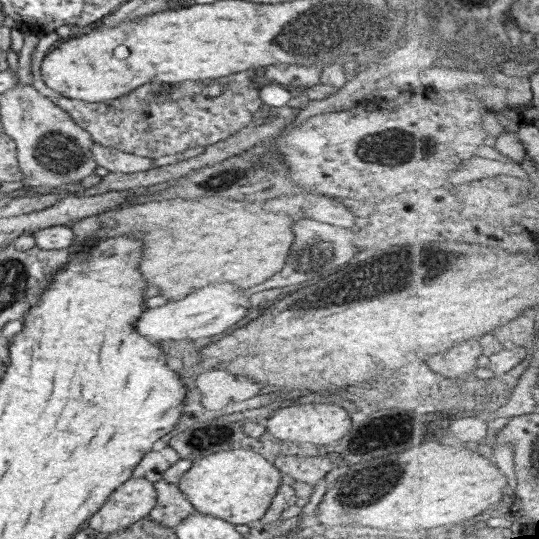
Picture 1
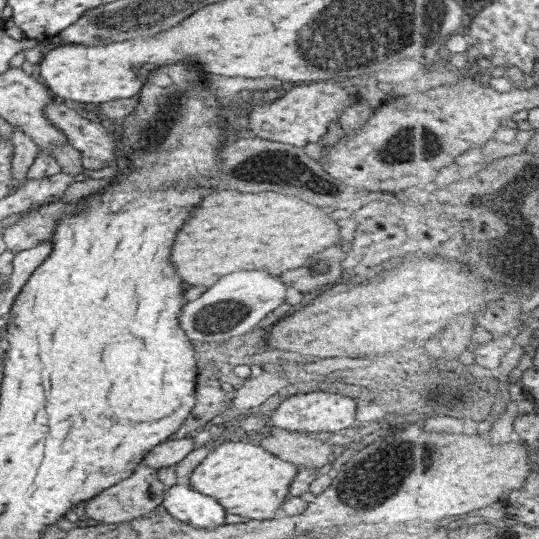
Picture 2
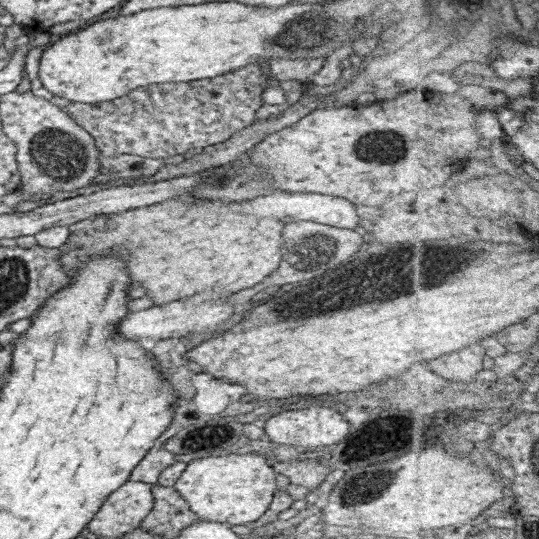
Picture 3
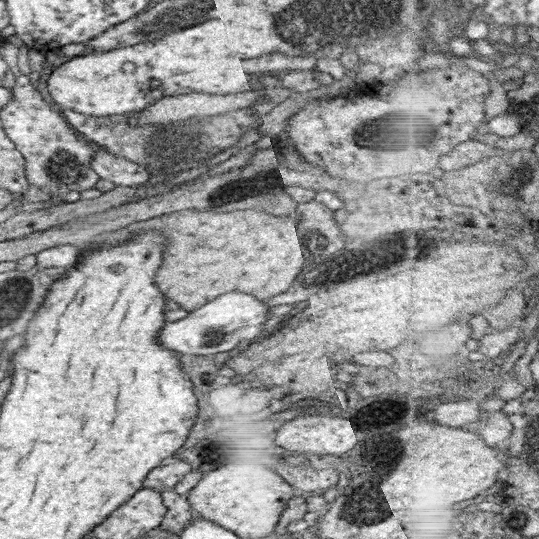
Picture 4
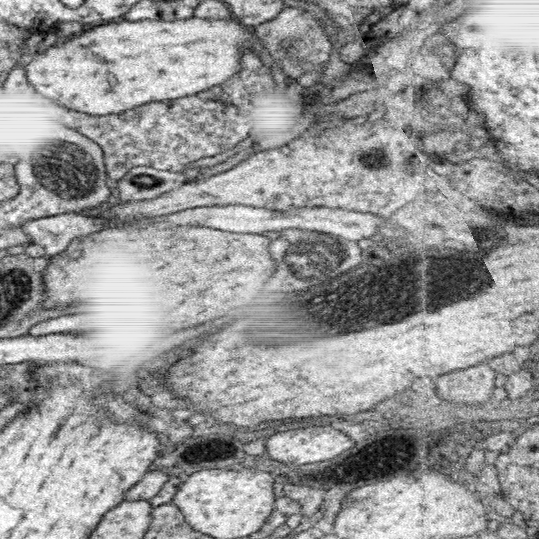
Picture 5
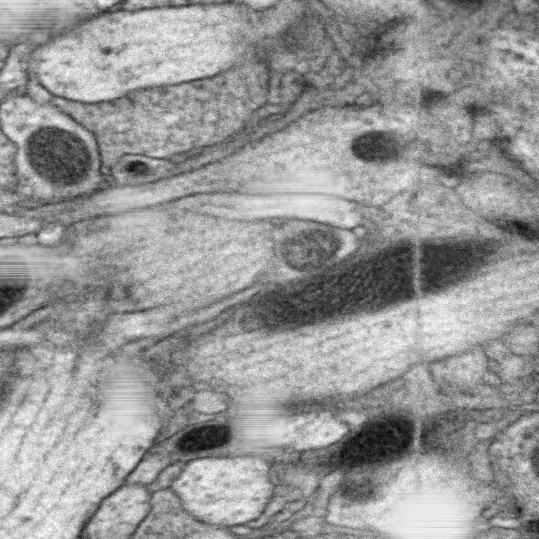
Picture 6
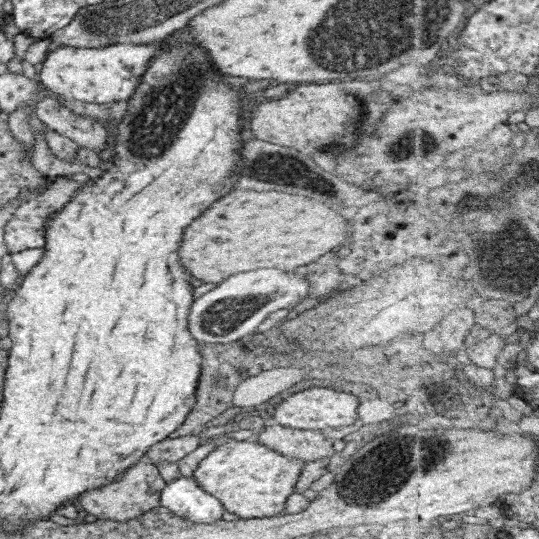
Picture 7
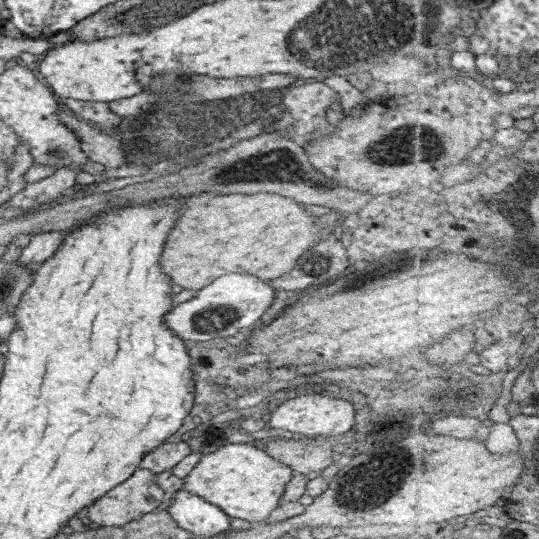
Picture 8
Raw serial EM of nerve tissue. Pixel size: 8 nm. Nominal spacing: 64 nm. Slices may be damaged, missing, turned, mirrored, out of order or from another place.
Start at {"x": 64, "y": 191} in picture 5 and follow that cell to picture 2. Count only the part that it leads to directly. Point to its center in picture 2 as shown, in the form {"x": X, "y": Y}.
{"x": 19, "y": 98}

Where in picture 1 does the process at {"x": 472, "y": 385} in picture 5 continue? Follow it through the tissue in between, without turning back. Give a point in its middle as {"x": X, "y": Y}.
{"x": 454, "y": 362}

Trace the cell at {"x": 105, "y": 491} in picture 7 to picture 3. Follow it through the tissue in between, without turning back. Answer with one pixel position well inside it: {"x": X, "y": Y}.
{"x": 132, "y": 503}

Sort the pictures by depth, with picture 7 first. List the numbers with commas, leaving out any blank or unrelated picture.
7, 2, 8, 4, 1, 3, 6, 5

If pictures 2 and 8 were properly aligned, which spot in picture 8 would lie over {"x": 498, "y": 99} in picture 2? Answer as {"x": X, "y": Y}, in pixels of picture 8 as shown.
{"x": 498, "y": 99}

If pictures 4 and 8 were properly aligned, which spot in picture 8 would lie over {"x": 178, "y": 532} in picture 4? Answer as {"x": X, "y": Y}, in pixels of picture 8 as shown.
{"x": 172, "y": 517}

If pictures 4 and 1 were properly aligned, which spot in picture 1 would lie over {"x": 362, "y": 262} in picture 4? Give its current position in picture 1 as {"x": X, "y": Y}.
{"x": 368, "y": 277}

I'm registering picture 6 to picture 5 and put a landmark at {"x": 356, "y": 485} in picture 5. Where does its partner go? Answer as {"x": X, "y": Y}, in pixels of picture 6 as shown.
{"x": 350, "y": 473}

